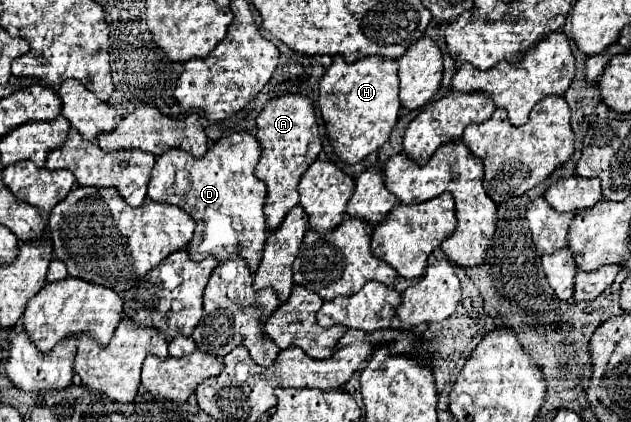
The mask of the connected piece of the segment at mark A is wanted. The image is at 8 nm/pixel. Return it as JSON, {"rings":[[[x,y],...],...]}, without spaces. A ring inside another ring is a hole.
{"rings":[[[288,93],[268,99],[256,119],[256,127],[256,137],[262,145],[262,157],[256,165],[256,177],[262,179],[268,187],[264,205],[266,225],[268,229],[276,229],[282,223],[284,215],[298,203],[300,177],[306,171],[306,165],[310,165],[322,149],[314,103],[308,95],[302,93]]]}

